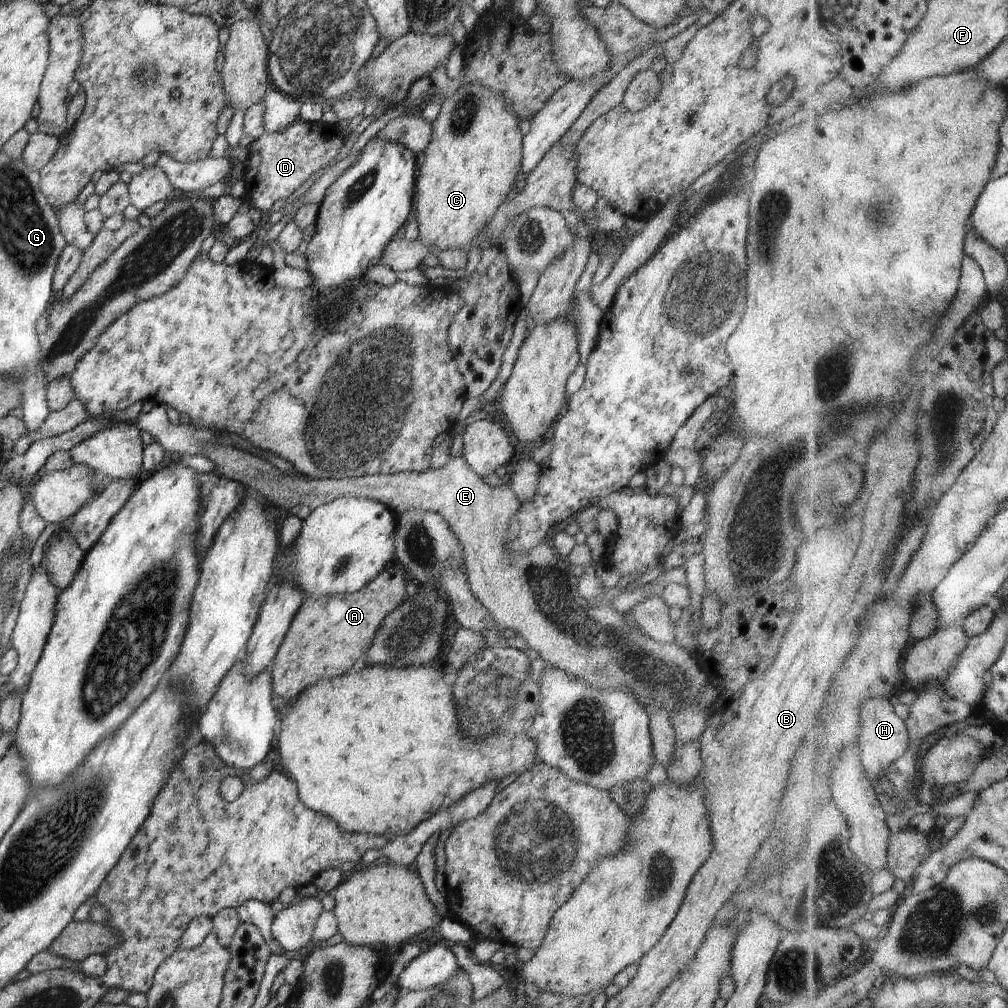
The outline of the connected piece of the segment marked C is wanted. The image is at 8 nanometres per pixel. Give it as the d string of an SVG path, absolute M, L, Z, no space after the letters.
M478 82L462 84L444 100L439 115L431 123L431 139L424 149L424 163L415 180L415 219L422 245L438 254L447 250L470 249L479 241L480 232L522 176L523 135L518 127L519 122L500 95Z

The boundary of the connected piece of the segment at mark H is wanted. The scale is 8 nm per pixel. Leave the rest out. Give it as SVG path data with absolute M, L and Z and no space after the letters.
M888 697L869 698L861 706L861 732L858 740L863 752L863 761L868 772L874 777L881 777L884 769L902 758L911 747L911 732L907 718L903 719L894 710L895 700Z

